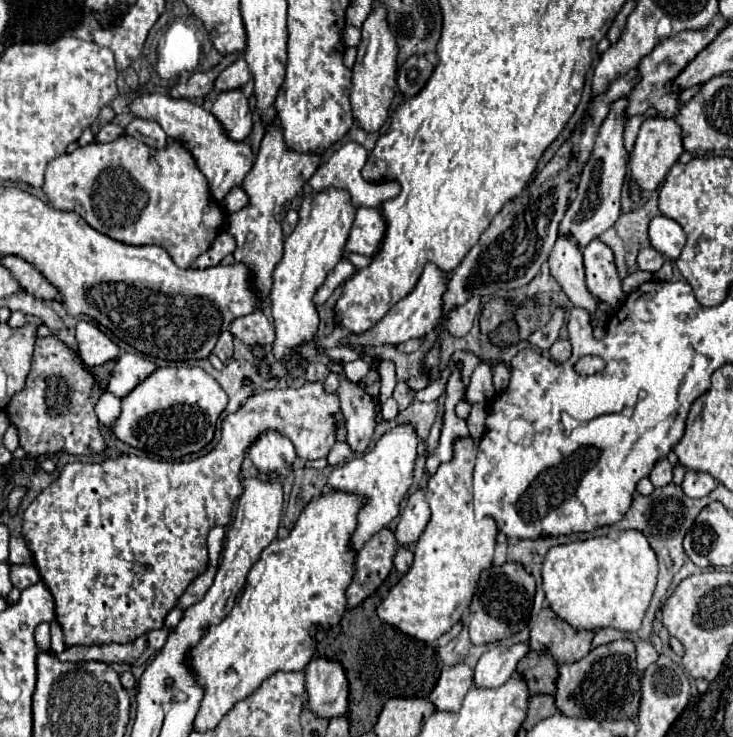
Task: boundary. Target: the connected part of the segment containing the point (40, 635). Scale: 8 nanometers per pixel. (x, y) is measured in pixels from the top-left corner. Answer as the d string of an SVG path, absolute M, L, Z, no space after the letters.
M39 623L39 627L35 629L35 641L39 649L49 647L49 623Z

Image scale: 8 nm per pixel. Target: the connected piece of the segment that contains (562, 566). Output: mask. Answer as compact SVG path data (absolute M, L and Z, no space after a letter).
M623 531L619 539L595 537L551 547L543 561L543 591L555 615L575 631L637 631L657 583L657 559L639 531Z

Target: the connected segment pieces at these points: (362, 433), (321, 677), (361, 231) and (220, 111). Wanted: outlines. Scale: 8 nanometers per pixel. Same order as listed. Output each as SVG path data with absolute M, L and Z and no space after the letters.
M341 379L339 399L345 415L347 443L353 453L365 453L369 449L371 435L377 425L375 403L357 383L349 383L345 379Z
M311 659L305 669L307 705L321 719L347 713L347 679L343 667L327 659Z
M359 207L345 251L353 251L353 253L361 253L361 255L375 255L381 239L385 233L385 221L379 213L379 209L373 207Z
M241 89L219 93L211 113L223 123L231 139L243 141L253 131L253 113L249 109L247 95Z

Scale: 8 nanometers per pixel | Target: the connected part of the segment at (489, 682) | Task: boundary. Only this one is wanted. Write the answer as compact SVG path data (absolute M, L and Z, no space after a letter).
M517 643L511 647L493 647L481 655L477 661L473 683L475 687L501 687L515 673L517 661L529 653L527 643Z

